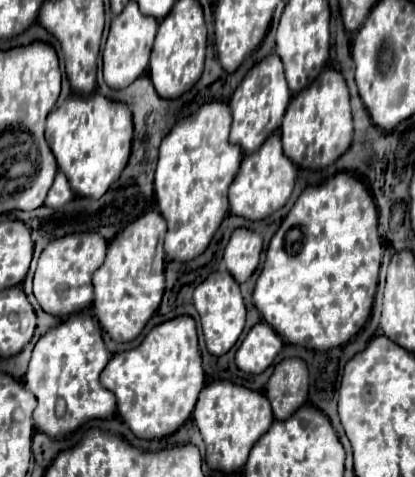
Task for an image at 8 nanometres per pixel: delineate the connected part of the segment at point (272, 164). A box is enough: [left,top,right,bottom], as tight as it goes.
[230,133,298,221]

